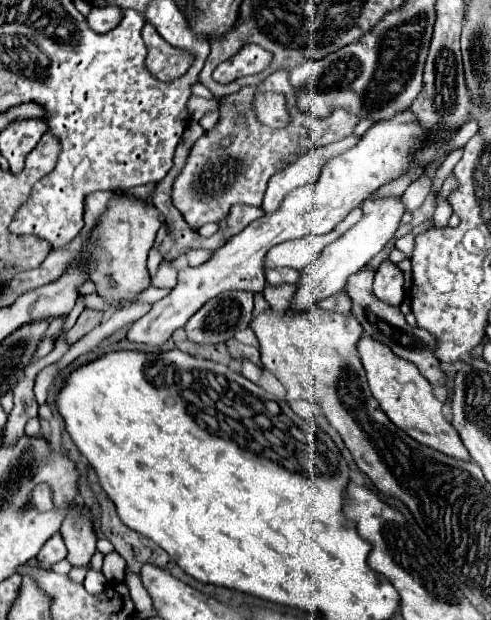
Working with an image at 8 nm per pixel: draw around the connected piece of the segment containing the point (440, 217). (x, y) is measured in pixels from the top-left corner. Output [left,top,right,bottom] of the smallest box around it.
[434,191,452,228]

